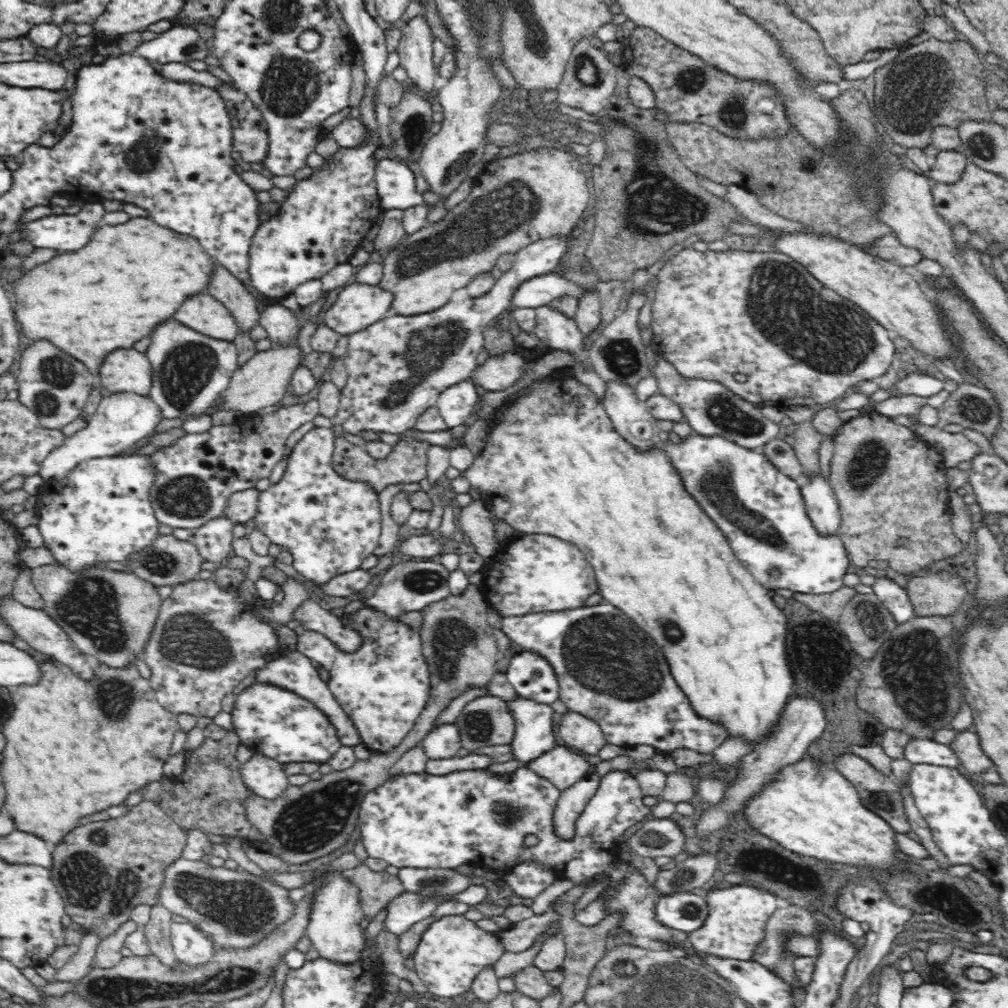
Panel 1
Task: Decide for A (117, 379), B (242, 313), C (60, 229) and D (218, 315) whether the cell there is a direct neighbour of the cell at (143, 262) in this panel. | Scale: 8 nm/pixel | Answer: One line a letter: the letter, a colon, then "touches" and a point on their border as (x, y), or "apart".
A: touches (108, 354)
B: touches (211, 277)
C: touches (91, 238)
D: touches (186, 299)

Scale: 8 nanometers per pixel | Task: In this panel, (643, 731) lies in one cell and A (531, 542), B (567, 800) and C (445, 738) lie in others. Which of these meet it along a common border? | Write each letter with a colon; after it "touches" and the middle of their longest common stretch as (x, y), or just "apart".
A: touches (541, 612)
B: apart
C: apart

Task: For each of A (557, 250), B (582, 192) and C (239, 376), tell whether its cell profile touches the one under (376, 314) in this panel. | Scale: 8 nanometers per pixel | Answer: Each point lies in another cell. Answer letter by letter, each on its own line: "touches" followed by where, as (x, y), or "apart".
A: touches (369, 325)
B: touches (392, 295)
C: apart

